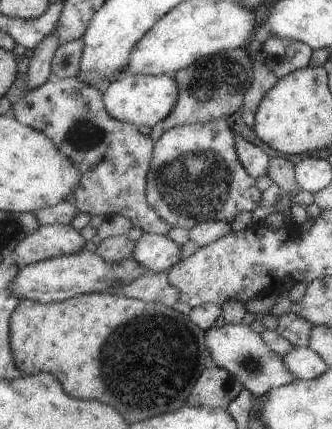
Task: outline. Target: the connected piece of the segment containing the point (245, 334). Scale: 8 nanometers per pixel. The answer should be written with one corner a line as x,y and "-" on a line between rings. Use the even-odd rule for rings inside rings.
223,324
220,328
212,326
207,330
207,343
211,362
237,376
256,398
264,396
270,388
287,385
296,379
286,368
281,356
278,356
262,334
256,332
249,324

